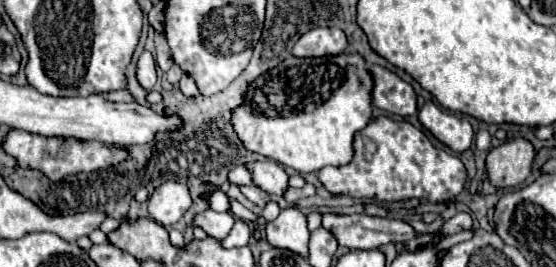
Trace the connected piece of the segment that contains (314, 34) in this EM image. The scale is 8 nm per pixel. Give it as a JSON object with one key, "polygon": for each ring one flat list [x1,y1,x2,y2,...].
{"polygon":[[315,28,297,40,293,56,297,58,321,58,339,56,347,50,347,36,341,28]]}

